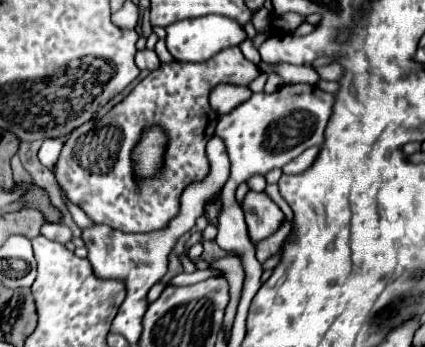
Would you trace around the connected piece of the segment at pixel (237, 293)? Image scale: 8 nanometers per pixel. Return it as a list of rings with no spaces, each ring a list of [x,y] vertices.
[[[229,255],[225,259],[219,259],[215,263],[211,263],[215,269],[221,269],[225,273],[225,279],[229,281],[231,285],[231,301],[229,301],[229,313],[225,313],[225,331],[231,329],[233,325],[233,319],[235,319],[235,311],[237,311],[237,303],[239,303],[239,297],[241,297],[241,287],[243,287],[243,277],[241,277],[241,261],[237,261],[237,257]]]

